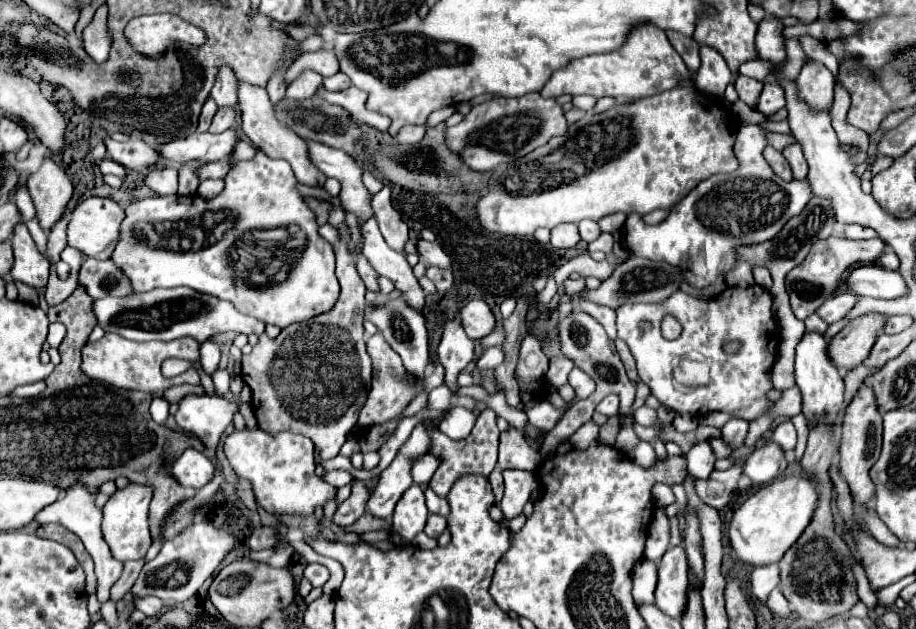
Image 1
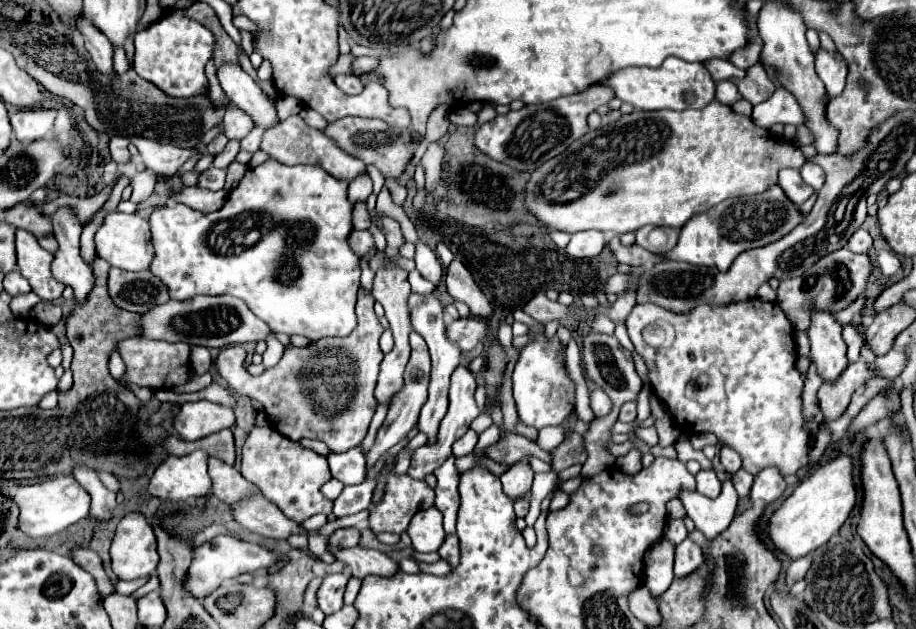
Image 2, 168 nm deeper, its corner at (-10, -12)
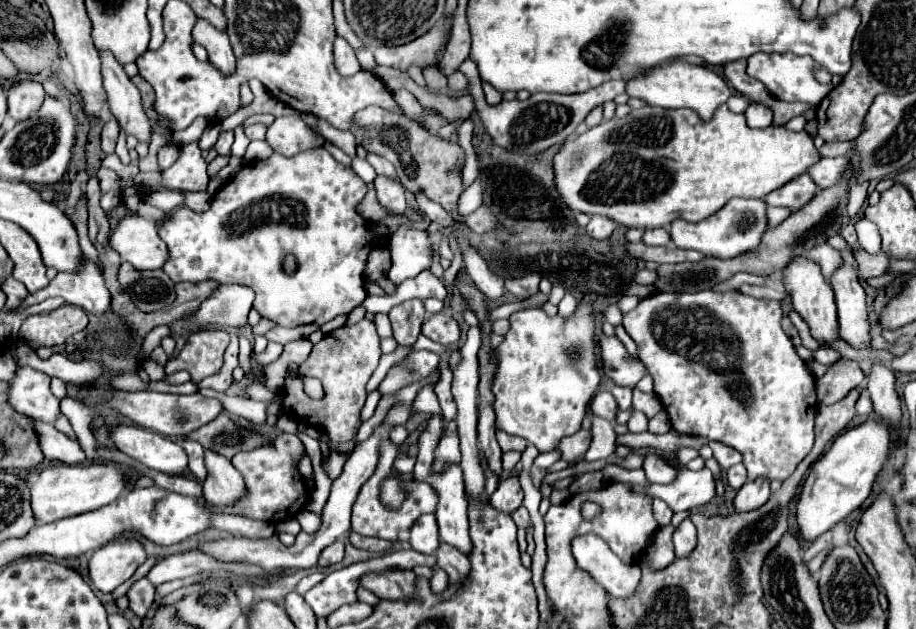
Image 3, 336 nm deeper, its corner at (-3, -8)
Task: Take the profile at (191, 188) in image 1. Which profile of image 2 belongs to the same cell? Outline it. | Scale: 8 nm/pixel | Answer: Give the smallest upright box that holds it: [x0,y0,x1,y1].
[198,167,226,191]

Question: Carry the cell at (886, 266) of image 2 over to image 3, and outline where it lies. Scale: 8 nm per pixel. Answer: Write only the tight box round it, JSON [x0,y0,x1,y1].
[855,219,881,253]

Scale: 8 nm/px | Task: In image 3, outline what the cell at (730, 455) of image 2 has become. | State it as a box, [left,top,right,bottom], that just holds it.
[709,441,741,471]

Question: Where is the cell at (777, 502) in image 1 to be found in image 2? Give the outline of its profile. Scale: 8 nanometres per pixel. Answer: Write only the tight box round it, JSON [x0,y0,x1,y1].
[768,455,858,559]

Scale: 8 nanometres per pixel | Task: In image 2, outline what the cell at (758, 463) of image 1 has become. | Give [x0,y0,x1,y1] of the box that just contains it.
[750,467,786,503]

